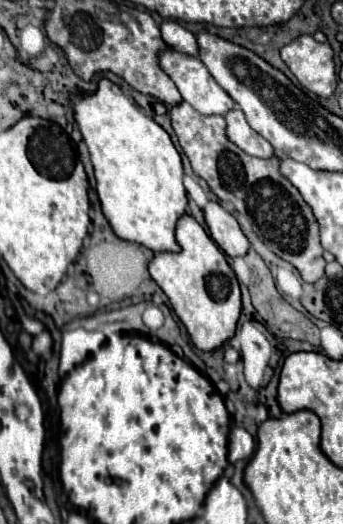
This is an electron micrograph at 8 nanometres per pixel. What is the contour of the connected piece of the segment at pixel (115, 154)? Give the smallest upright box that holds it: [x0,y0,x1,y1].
[70,77,188,251]

